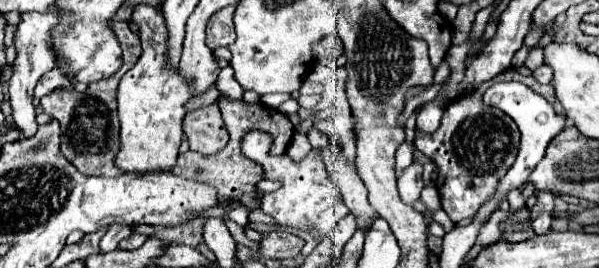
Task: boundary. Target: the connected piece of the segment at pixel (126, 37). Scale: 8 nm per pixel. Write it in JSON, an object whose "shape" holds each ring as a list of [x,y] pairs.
{"shape":[[[125,21],[111,23],[115,35],[119,35],[119,45],[123,47],[123,67],[111,79],[101,79],[99,83],[89,83],[85,93],[71,89],[55,89],[53,93],[41,97],[41,107],[45,113],[53,115],[61,125],[61,153],[77,169],[97,169],[97,167],[115,167],[111,161],[119,149],[119,119],[117,119],[117,85],[123,73],[127,73],[137,59],[141,57],[139,37],[129,29]]]}

